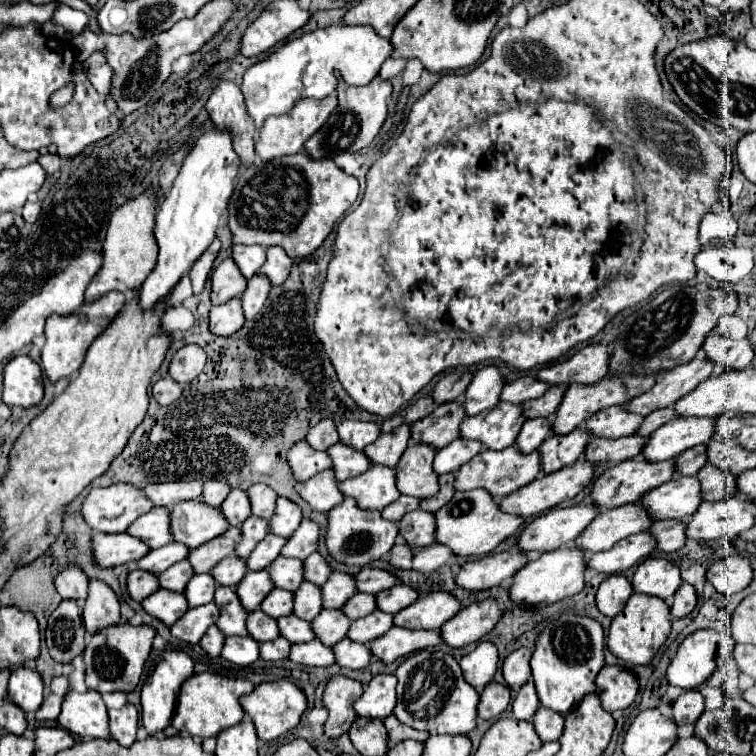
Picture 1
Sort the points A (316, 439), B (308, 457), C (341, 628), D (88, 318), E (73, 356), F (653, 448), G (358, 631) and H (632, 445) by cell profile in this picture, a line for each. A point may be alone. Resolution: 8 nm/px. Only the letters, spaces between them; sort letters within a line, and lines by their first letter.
A
B
C
D E
F
G
H

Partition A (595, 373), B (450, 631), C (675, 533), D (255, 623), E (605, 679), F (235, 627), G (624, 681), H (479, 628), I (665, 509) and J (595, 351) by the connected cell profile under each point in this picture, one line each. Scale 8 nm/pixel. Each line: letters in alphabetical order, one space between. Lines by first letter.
A J
B H
C
D
E G
F
I

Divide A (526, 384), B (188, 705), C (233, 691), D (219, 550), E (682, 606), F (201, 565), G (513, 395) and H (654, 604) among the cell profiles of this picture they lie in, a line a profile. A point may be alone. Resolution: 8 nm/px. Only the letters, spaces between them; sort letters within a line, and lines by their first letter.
A G
B C
D F
E
H

